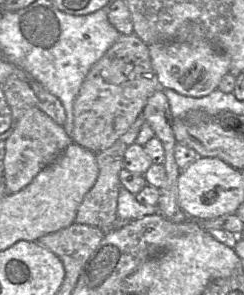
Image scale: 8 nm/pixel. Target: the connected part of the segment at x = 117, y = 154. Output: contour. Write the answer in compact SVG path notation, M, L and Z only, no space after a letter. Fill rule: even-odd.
M142 112L138 115L131 127L122 134L108 149L96 153L98 176L93 187L86 193L78 207L74 222L101 229L104 233L110 231L117 220L117 204L120 188L119 172L123 168L123 158L128 146L135 142L141 126L145 123Z

